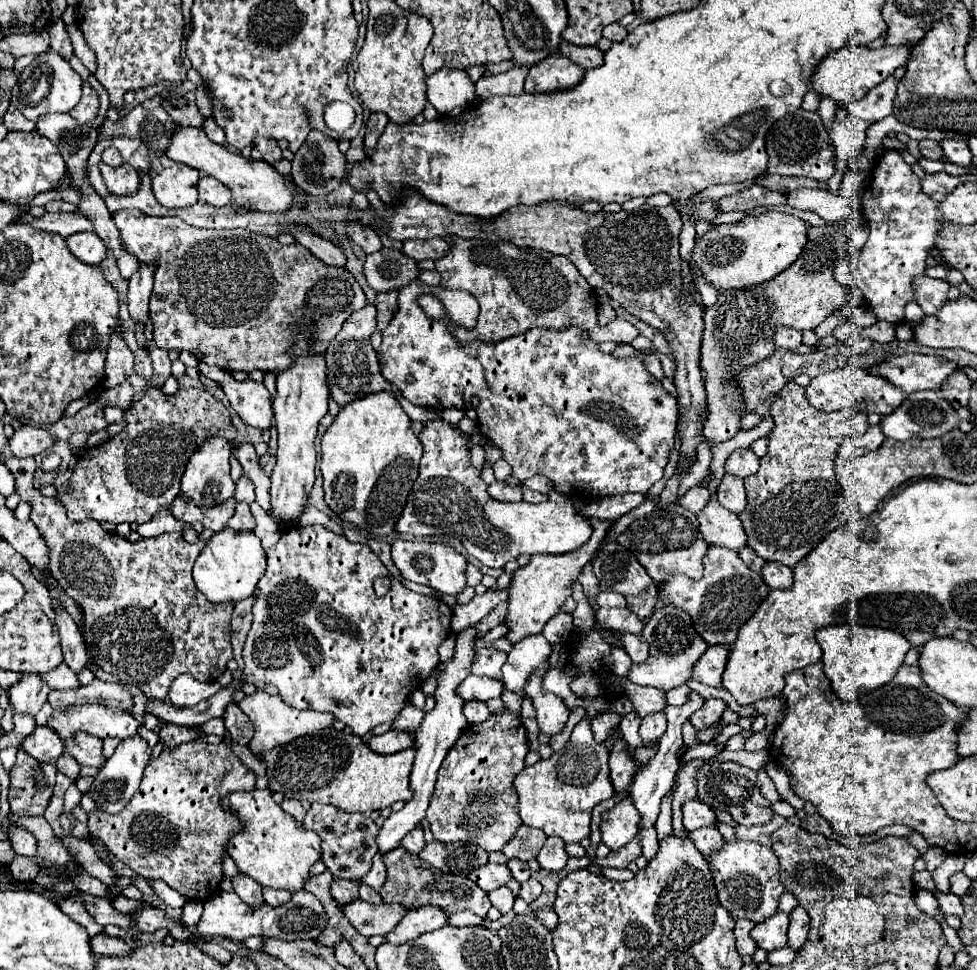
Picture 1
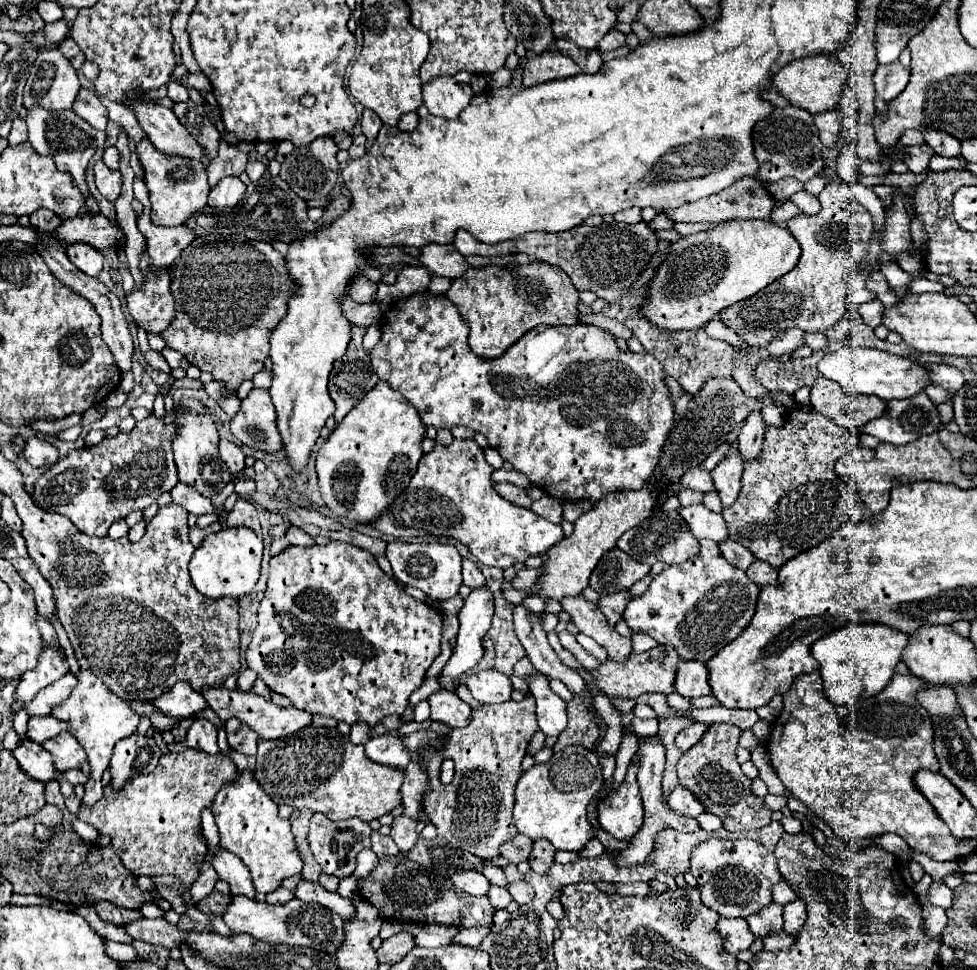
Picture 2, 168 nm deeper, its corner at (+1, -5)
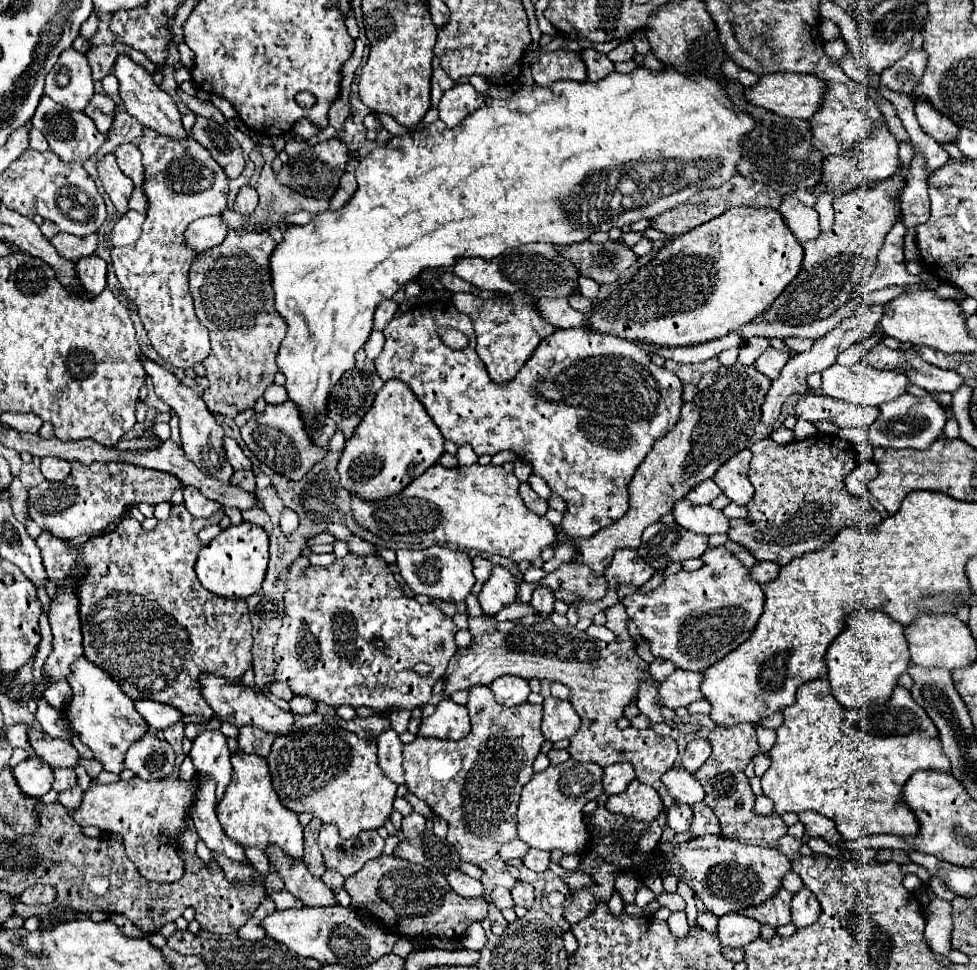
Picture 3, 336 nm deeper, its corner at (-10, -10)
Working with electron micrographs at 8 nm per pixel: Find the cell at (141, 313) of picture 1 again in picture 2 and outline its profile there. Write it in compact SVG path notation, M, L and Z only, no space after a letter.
M135 178L133 181L134 198L139 200L144 210L137 219L137 227L148 240L148 256L152 268L164 270L174 264L174 260L180 256L182 248L188 246L190 238L196 236L192 230L186 226L176 226L176 228L162 228L154 226L150 219L151 205L149 194L143 180Z

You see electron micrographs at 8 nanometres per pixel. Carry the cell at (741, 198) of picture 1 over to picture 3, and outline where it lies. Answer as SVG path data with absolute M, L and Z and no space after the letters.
M733 175L721 187L717 187L717 189L703 189L703 191L691 195L687 199L687 203L657 215L655 219L651 219L651 227L661 231L661 233L665 233L665 235L669 235L669 237L679 237L683 233L695 229L697 225L701 225L701 223L705 223L705 221L709 221L713 217L719 217L729 207L747 205L747 207L771 207L771 209L777 209L779 207L779 199L781 199L781 195L775 189L767 187L765 183L757 183L757 181L747 179L743 175Z

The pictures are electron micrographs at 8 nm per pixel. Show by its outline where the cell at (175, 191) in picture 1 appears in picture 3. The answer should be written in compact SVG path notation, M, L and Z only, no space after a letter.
M145 127L139 151L143 153L143 191L149 209L139 241L125 249L113 247L111 263L125 295L137 305L155 351L173 367L193 369L209 355L211 343L207 329L195 315L193 297L189 295L187 277L197 253L189 249L183 233L195 219L227 209L229 179L209 151L191 135L185 139L173 139Z

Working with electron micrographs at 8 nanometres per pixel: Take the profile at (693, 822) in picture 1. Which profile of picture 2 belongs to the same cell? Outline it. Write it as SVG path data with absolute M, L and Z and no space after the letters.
M678 786L670 796L668 796L668 806L688 818L698 818L704 812L704 806L694 798L694 794L690 790L686 790L684 786Z

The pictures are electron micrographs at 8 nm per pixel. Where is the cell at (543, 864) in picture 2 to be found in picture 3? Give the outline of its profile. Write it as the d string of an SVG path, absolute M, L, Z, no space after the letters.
M529 849L527 855L521 859L523 865L531 871L543 873L549 867L549 851L539 851L539 849Z

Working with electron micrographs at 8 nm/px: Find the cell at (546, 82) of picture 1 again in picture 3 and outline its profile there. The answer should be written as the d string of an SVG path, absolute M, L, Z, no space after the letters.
M551 51L541 55L533 65L533 79L537 85L547 87L559 79L587 81L587 67L579 53L575 51Z

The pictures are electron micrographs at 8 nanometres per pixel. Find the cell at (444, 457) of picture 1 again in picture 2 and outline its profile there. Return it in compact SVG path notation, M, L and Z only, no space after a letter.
M454 438L450 446L436 444L434 452L420 458L408 488L372 526L400 540L426 534L456 538L468 546L476 560L500 570L524 562L528 556L546 554L564 538L562 526L500 498L490 482L492 470L474 438Z

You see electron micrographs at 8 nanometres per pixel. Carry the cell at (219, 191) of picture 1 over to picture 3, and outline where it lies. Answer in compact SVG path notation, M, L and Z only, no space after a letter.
M245 185L245 187L241 187L241 191L239 191L237 199L235 199L233 209L237 213L241 213L241 215L251 215L255 211L255 207L257 207L257 201L259 201L257 199L257 191L253 187Z

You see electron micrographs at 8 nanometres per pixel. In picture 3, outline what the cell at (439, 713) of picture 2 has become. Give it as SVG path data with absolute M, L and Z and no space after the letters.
M445 699L437 705L435 713L419 725L421 737L435 737L435 739L463 739L471 731L471 723L467 719L467 709L463 705Z

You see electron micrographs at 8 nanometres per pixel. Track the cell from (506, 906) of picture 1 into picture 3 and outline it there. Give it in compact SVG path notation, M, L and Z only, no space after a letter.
M495 887L493 891L491 891L491 903L497 907L497 909L505 909L505 907L513 907L513 903L511 903L511 893L509 893L509 889L505 889L505 887Z

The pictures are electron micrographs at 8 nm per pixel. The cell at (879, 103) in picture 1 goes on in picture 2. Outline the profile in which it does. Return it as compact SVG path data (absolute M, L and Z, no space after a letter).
M900 62L880 64L874 72L876 96L882 98L884 102L898 98L908 86L908 78L910 78L910 68L904 68Z

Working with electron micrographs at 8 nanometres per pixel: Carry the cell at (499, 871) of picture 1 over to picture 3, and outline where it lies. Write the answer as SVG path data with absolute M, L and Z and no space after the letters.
M459 869L447 873L447 883L461 897L481 897L483 895L481 881L479 879L473 879L469 875L463 875Z

